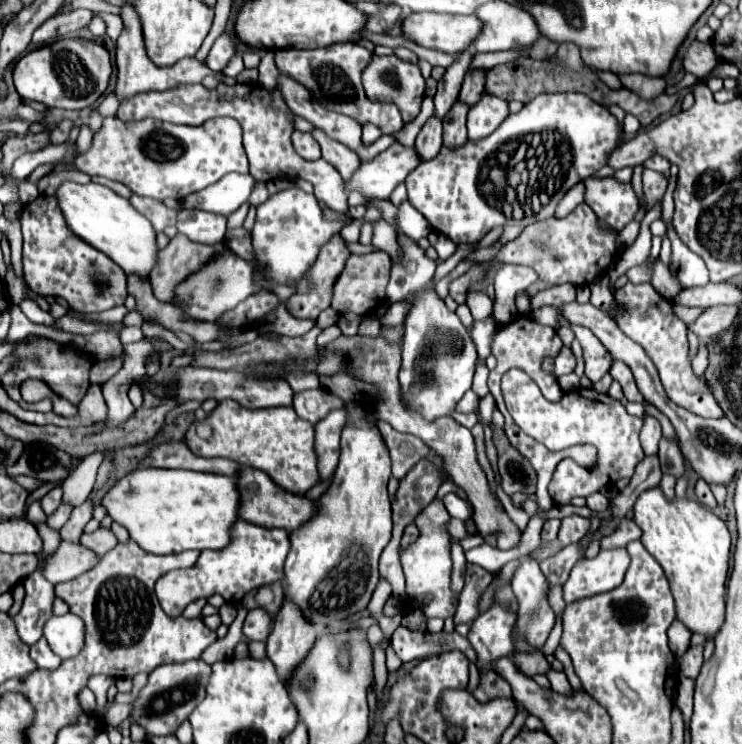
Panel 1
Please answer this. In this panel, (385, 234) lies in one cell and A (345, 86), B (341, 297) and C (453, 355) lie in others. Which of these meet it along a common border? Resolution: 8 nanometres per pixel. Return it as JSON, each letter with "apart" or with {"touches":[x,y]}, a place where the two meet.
{"A":"apart","B":{"touches":[385,252]},"C":{"touches":[395,237]}}

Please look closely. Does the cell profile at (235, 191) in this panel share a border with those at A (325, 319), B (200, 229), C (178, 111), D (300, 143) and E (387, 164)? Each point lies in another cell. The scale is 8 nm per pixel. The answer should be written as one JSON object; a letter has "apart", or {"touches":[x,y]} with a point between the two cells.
{"A":"apart","B":{"touches":[205,210]},"C":{"touches":[253,177]},"D":"apart","E":"apart"}

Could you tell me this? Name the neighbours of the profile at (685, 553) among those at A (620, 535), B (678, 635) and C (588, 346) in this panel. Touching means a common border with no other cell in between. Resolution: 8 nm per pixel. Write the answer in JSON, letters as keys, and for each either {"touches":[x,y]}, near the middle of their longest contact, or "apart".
{"A":{"touches":[638,526]},"B":{"touches":[684,625]},"C":"apart"}

